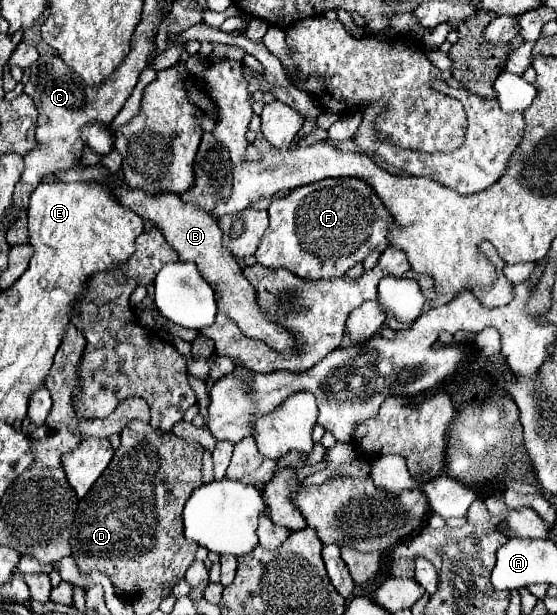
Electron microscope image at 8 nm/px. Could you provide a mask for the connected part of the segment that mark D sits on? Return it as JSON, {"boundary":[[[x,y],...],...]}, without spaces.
{"boundary":[[[142,420],[130,422],[122,430],[122,444],[112,462],[78,504],[70,534],[70,548],[80,572],[106,574],[112,580],[118,596],[138,596],[140,592],[160,584],[178,584],[188,566],[194,562],[194,552],[198,548],[184,536],[182,510],[190,494],[202,484],[202,452],[204,448],[198,442],[186,442],[172,432],[158,432]]]}

